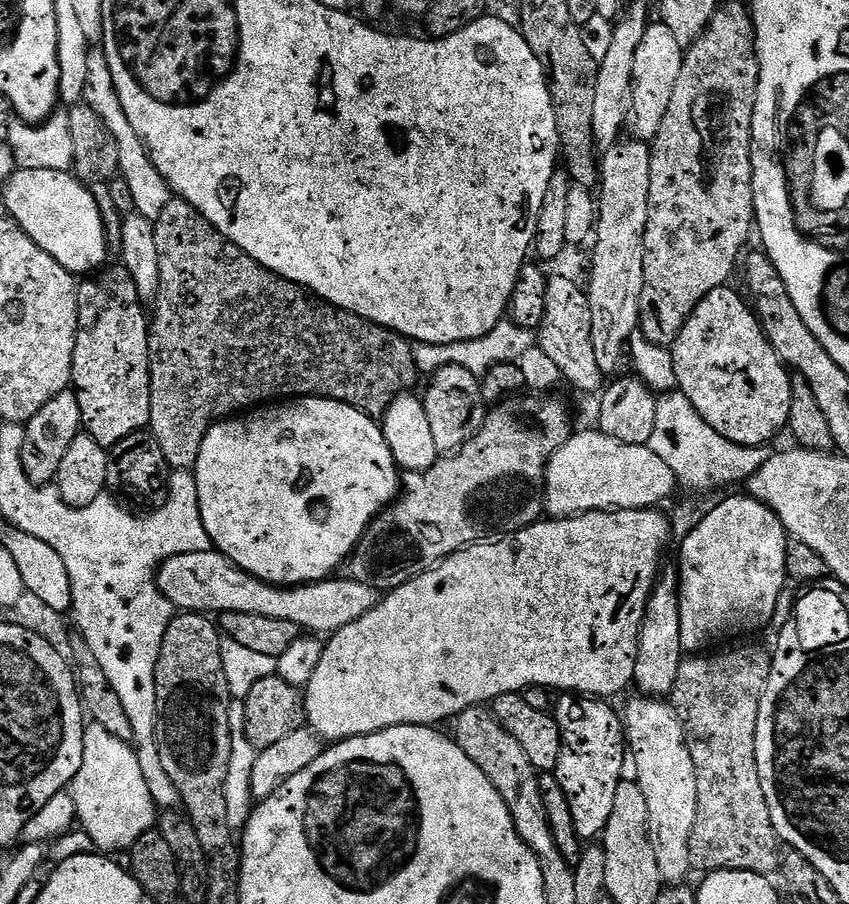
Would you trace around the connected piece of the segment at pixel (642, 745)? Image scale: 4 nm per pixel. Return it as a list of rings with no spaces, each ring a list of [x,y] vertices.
[[[643,694],[633,695],[628,709],[623,709],[622,723],[626,729],[626,744],[630,749],[630,760],[636,763],[634,779],[640,785],[642,794],[646,794],[646,807],[650,810],[648,819],[648,837],[650,846],[656,855],[661,881],[671,886],[687,881],[688,872],[692,868],[690,862],[690,834],[696,821],[698,810],[698,778],[694,770],[694,758],[690,758],[690,750],[684,742],[684,728],[676,717],[676,709],[671,703],[660,698],[653,698]]]

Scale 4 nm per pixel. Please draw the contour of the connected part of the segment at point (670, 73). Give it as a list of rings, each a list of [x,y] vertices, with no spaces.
[[[649,23],[646,34],[642,34],[638,54],[634,54],[632,75],[630,129],[632,128],[631,135],[635,139],[651,142],[658,134],[658,126],[662,126],[662,118],[666,118],[666,106],[670,106],[670,97],[674,94],[678,74],[682,74],[685,51],[685,45],[680,44],[678,38],[674,38],[670,26],[665,24]]]

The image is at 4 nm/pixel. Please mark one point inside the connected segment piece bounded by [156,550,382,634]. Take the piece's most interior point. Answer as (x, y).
(205, 582)

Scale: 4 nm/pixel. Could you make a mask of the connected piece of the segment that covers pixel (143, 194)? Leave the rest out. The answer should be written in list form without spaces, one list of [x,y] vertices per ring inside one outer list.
[[[92,46],[88,49],[83,103],[89,104],[94,114],[98,114],[102,122],[106,122],[106,130],[110,130],[114,142],[118,142],[118,162],[120,163],[118,176],[125,179],[127,185],[130,186],[135,211],[141,212],[146,218],[155,222],[158,214],[162,214],[162,210],[166,210],[166,206],[174,198],[174,193],[162,178],[162,174],[158,174],[158,166],[154,166],[142,138],[134,134],[134,126],[130,126],[130,118],[126,118],[118,102],[112,75],[108,73],[108,63],[104,60],[104,50],[100,46]]]

